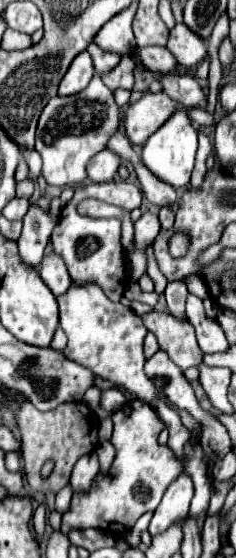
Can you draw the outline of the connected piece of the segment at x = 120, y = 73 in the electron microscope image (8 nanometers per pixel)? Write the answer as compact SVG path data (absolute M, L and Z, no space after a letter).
M123 56L121 62L119 62L119 66L115 66L109 74L103 76L103 82L111 90L117 90L117 88L133 90L133 84L135 84L133 70L135 70L135 62L131 60L131 56Z

